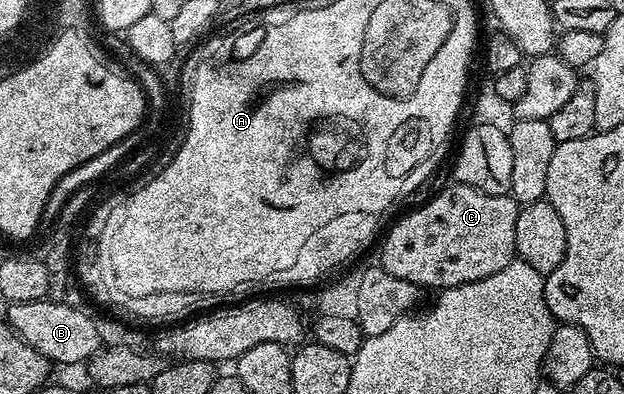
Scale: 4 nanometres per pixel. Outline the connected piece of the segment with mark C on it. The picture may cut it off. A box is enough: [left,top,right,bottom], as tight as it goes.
[381,182,520,290]

